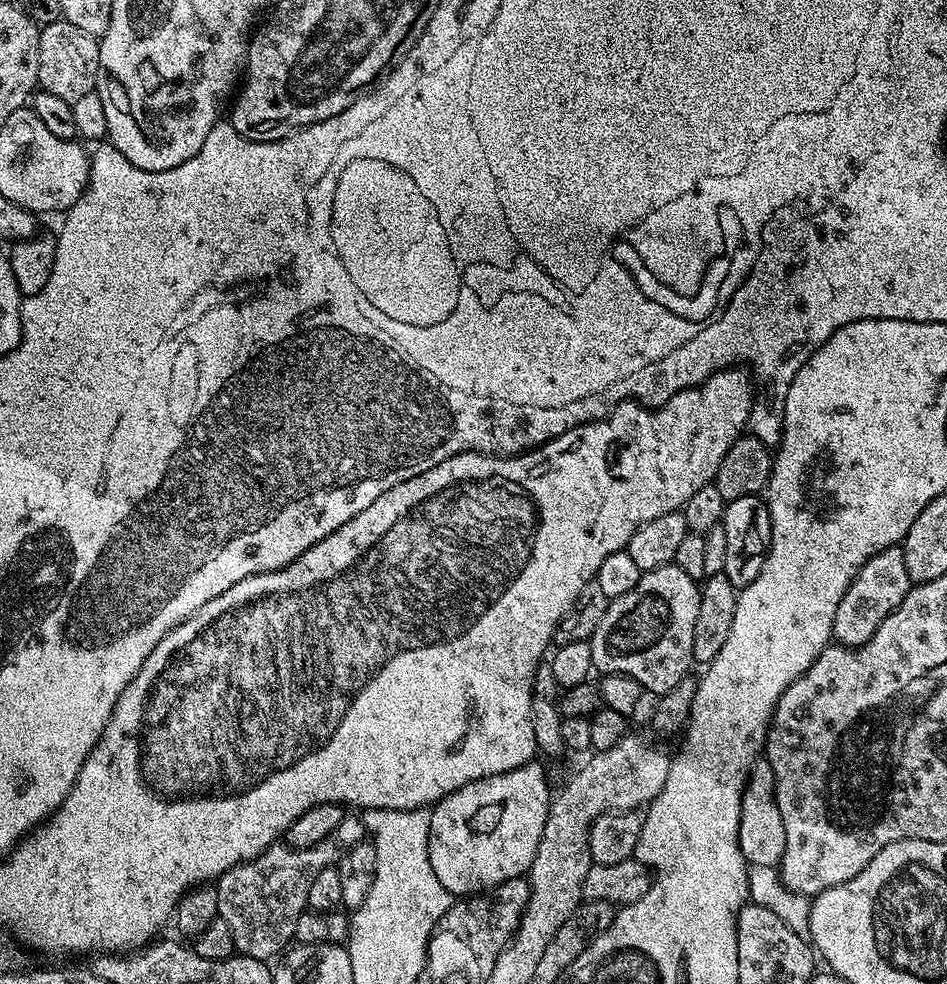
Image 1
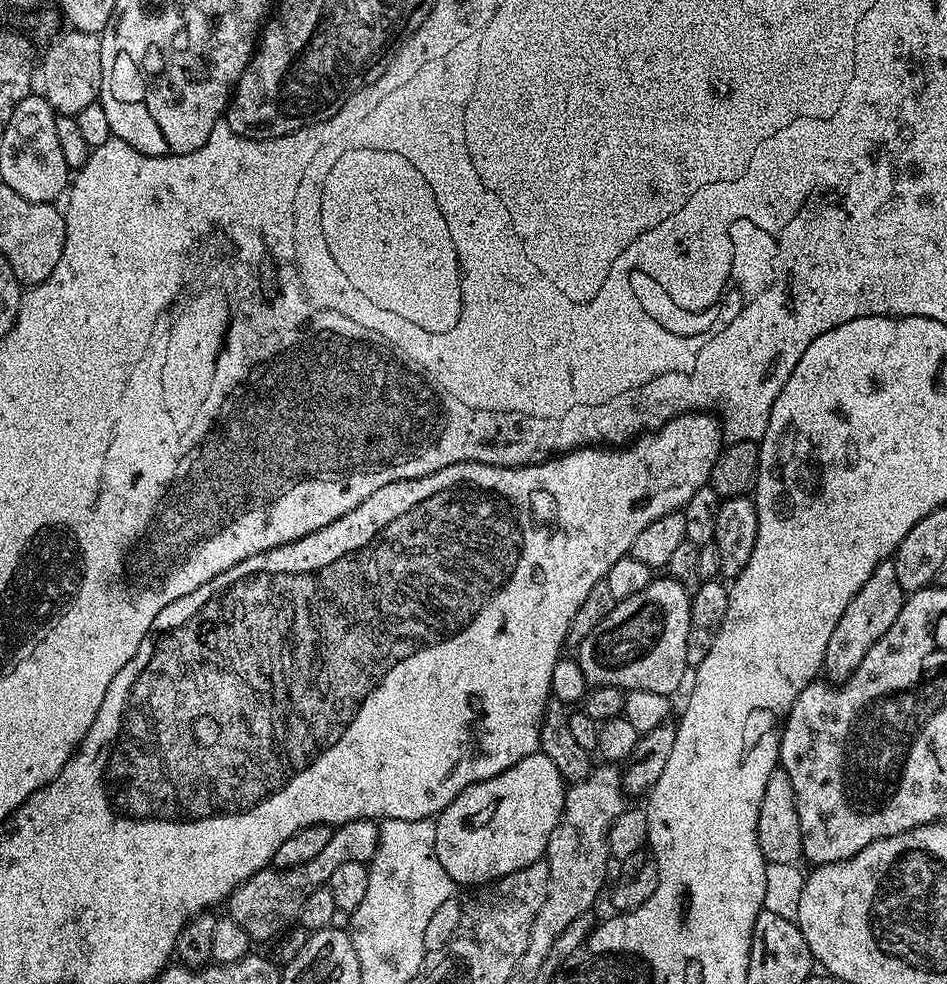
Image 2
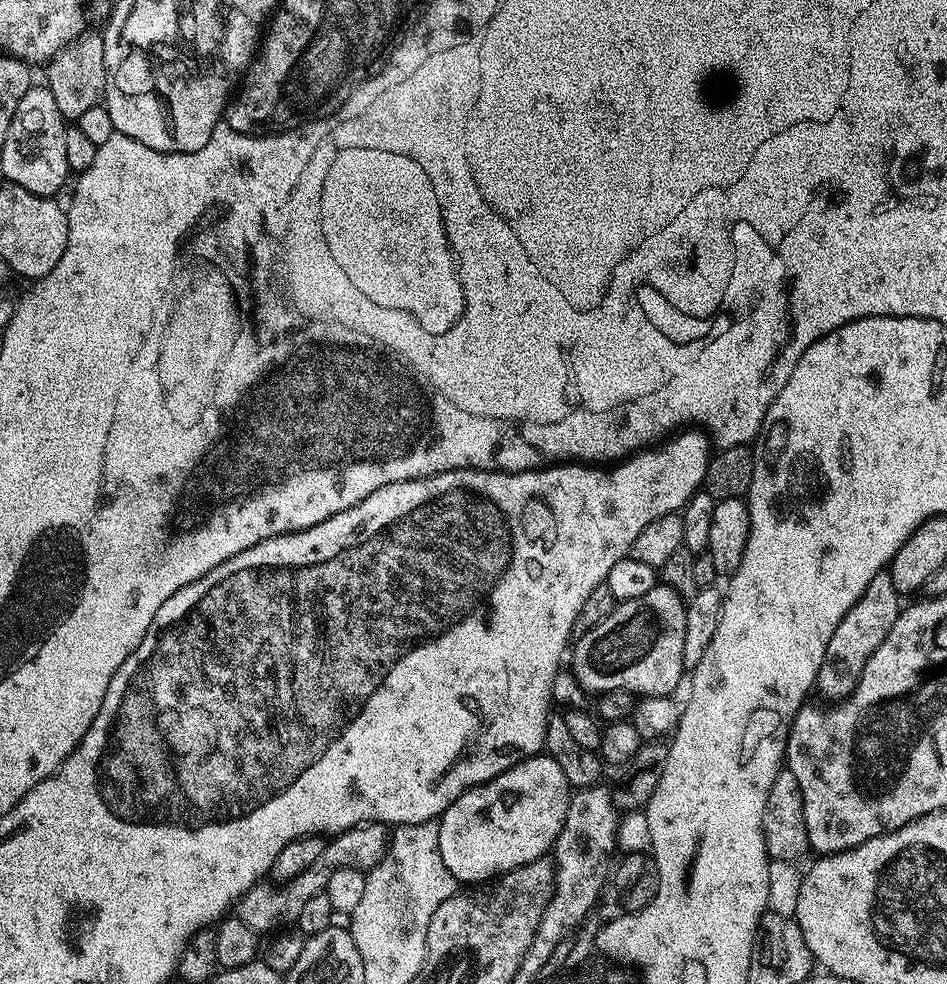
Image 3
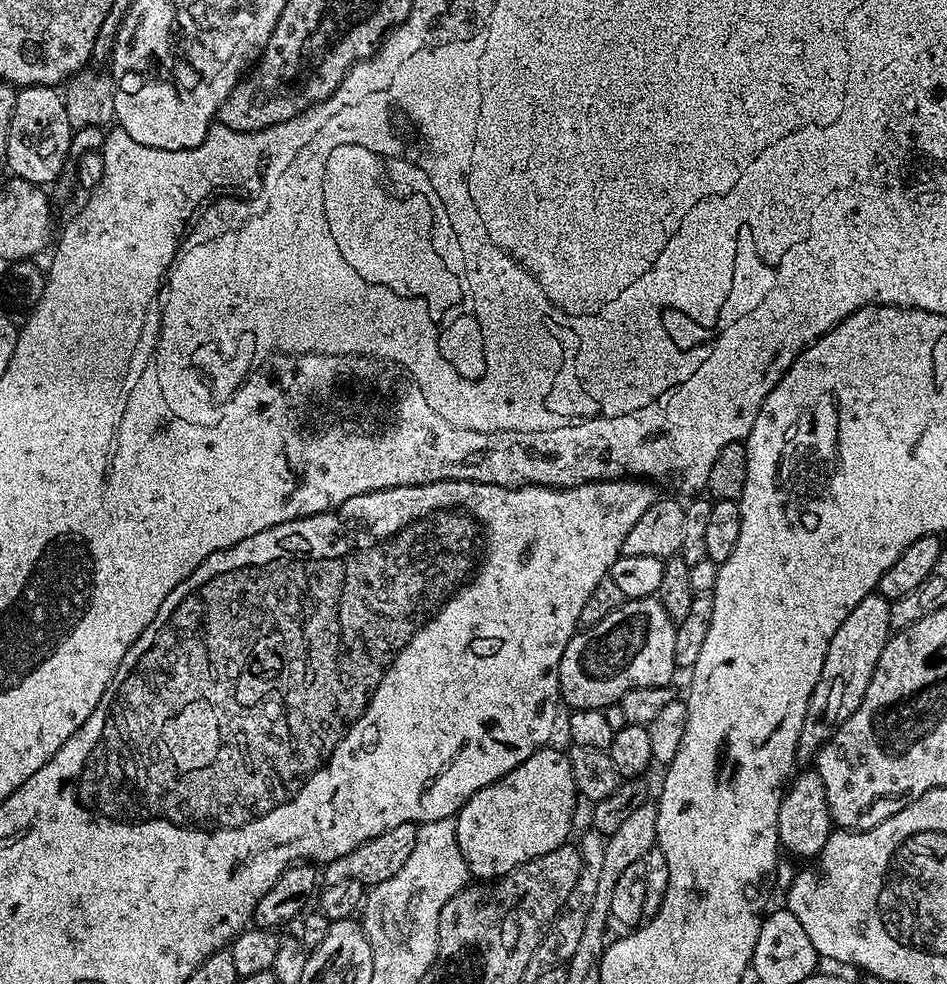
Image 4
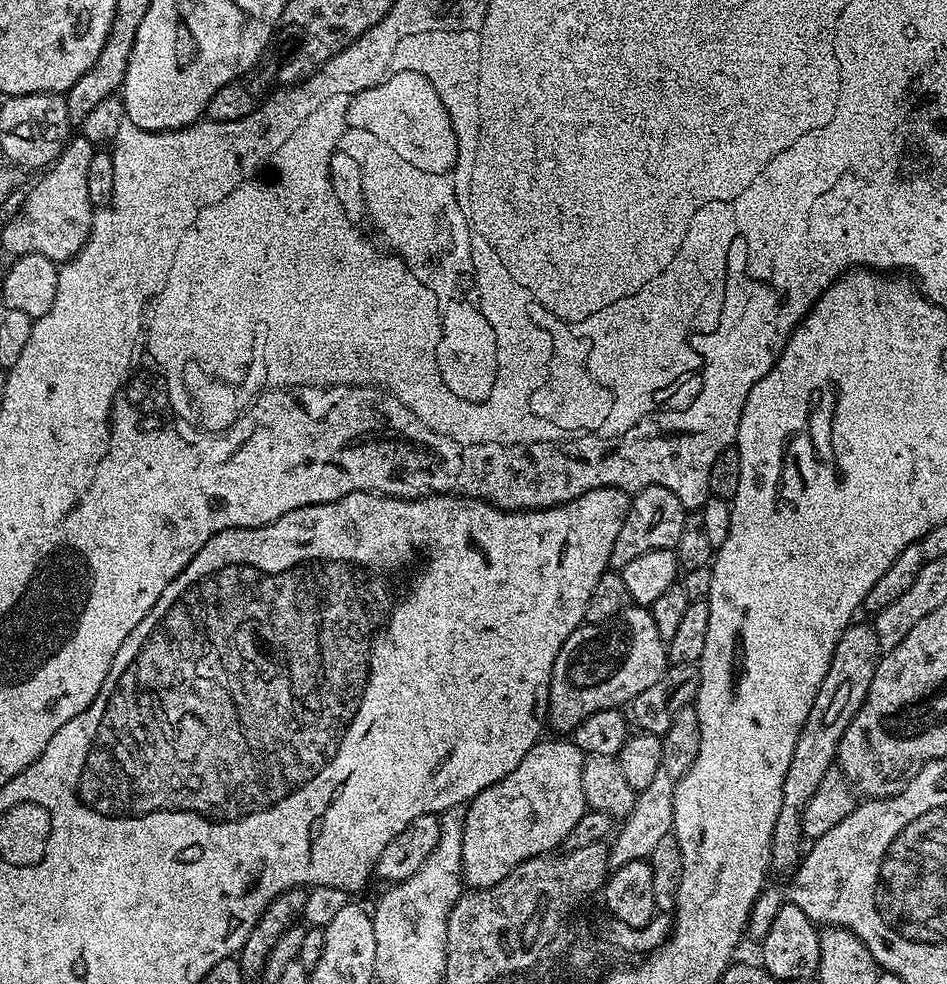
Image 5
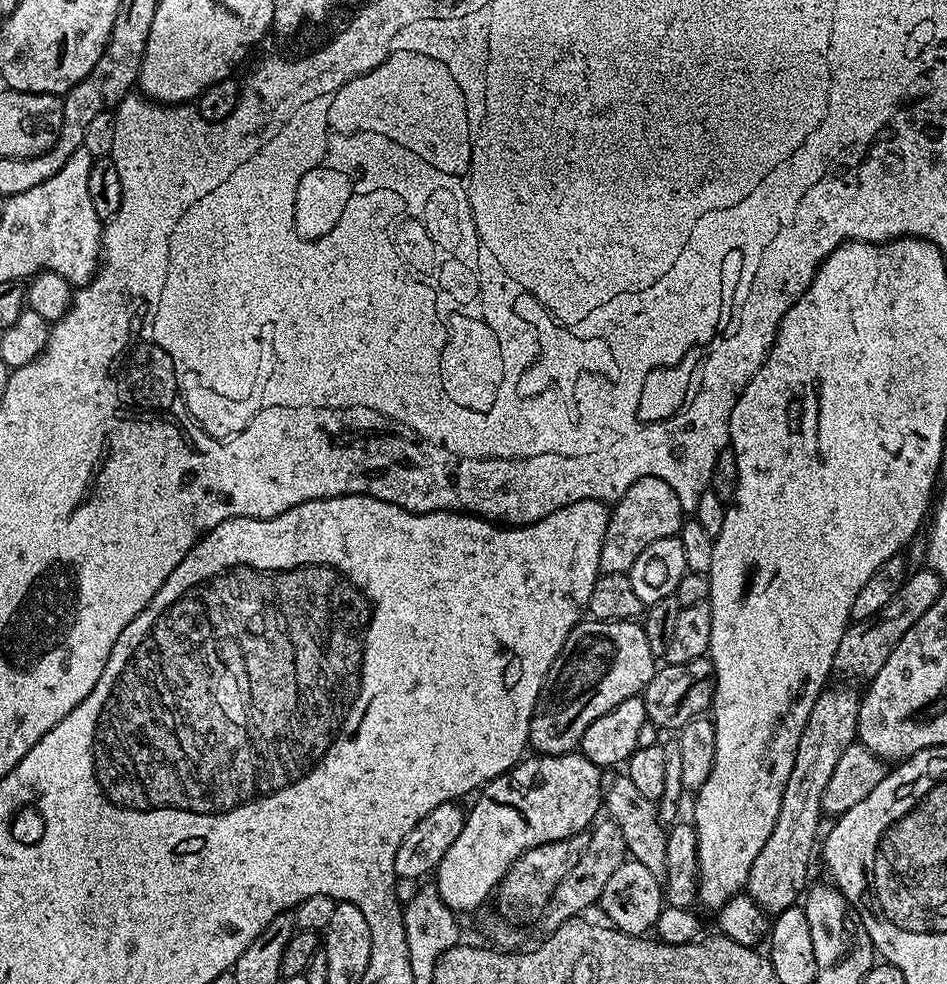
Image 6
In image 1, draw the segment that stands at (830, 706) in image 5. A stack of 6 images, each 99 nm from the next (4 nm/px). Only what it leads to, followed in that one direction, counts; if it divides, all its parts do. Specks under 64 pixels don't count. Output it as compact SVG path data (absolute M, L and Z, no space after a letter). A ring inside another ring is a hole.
M903 547L887 548L870 558L858 570L850 582L842 602L838 602L838 614L834 614L832 640L845 648L860 648L882 626L882 622L899 606L902 598L914 587L910 574L906 574L906 558Z

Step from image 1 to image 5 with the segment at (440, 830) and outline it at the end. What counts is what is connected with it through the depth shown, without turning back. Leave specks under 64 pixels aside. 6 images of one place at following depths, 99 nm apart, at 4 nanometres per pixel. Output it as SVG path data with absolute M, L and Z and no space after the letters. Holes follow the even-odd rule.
M541 738L526 758L506 778L482 790L467 805L462 834L463 879L473 889L489 888L510 874L524 860L560 848L586 811L582 794L585 754L575 739Z

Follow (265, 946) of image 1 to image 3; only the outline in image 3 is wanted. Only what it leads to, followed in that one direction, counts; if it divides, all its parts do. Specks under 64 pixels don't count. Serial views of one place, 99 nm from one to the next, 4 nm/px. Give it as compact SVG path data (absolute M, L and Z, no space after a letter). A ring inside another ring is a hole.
M360 824L356 828L348 829L347 832L333 835L325 843L322 854L314 858L314 862L306 866L306 870L302 870L298 878L287 881L283 887L284 890L276 886L272 892L271 883L261 882L255 884L245 896L240 897L238 901L240 920L246 922L246 926L250 926L257 934L265 934L264 932L272 934L291 925L298 918L298 913L302 911L302 905L310 898L314 898L314 894L324 892L326 882L334 870L357 868L359 872L366 874L371 868L378 866L378 862L382 862L384 855L388 853L389 843L390 832L383 824Z

